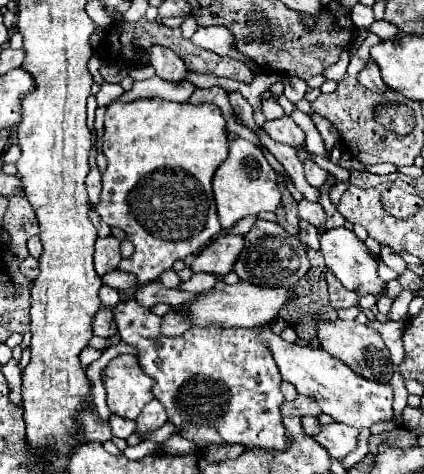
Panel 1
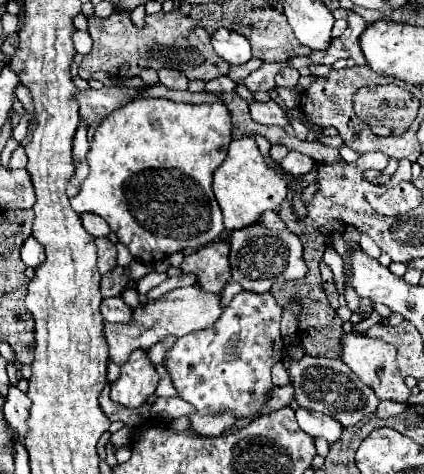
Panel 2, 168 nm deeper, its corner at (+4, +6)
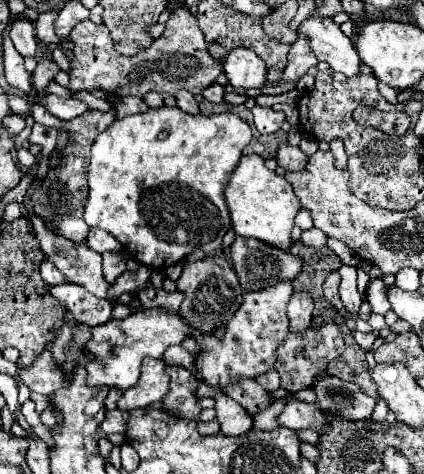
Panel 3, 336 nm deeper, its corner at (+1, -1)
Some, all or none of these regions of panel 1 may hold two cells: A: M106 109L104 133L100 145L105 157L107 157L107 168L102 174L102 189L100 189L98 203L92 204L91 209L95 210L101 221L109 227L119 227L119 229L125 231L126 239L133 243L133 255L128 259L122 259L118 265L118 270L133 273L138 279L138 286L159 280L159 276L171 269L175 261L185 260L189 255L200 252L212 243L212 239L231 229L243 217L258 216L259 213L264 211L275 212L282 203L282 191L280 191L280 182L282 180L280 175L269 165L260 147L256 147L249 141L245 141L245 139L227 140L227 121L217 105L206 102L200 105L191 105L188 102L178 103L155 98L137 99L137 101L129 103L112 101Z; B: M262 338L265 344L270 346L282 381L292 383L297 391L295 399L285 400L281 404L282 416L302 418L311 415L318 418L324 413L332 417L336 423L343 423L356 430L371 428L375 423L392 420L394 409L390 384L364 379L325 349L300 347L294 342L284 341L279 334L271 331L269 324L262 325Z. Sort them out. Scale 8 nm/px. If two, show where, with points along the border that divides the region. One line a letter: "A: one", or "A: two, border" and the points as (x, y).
A: two, border (229, 141), (228, 154), (216, 168), (211, 181), (217, 217), (223, 231)
B: two, border (297, 394), (302, 394), (314, 400), (322, 412)

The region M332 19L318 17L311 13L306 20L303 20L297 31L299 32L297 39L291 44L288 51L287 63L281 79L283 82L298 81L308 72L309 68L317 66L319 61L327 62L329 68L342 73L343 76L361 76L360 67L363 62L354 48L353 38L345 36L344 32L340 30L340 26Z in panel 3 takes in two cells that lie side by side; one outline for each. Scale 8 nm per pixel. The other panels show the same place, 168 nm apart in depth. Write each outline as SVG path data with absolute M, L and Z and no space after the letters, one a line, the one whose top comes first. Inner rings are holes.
M309 14L297 32L306 35L310 41L311 52L319 61L329 64L329 68L343 76L361 76L362 60L358 57L353 38L345 36L333 18Z
M297 34L297 39L288 51L287 63L283 70L282 81L298 81L308 72L309 68L317 66L319 60L311 52L310 41L306 35Z

